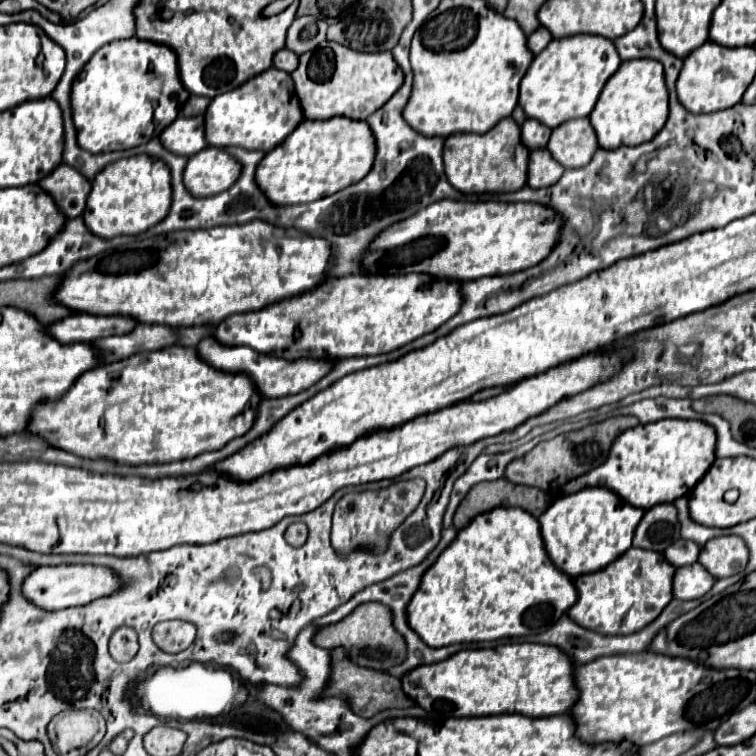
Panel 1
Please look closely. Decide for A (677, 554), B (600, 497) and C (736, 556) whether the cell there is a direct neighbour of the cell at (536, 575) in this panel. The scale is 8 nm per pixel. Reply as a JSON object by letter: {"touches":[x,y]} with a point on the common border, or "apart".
{"A":"apart","B":{"touches":[547,552]},"C":"apart"}

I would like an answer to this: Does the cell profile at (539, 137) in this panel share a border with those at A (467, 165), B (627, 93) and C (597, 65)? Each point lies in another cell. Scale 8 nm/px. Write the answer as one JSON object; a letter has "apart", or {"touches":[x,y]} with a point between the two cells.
{"A":{"touches":[521,140]},"B":"apart","C":{"touches":[540,122]}}

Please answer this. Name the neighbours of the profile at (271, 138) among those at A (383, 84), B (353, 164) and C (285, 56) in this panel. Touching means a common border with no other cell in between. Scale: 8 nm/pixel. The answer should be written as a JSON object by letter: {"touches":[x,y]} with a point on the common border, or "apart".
{"A":{"touches":[297,96]},"B":{"touches":[286,137]},"C":{"touches":[281,69]}}

